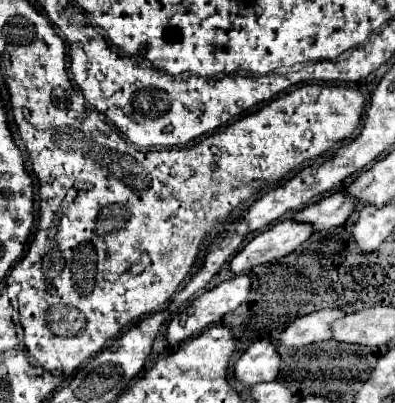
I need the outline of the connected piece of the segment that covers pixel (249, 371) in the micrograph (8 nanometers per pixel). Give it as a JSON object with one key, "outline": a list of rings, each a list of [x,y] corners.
{"outline":[[[262,339],[248,347],[248,351],[236,361],[234,375],[246,385],[256,385],[262,381],[276,381],[280,373],[280,355],[276,345]]]}

